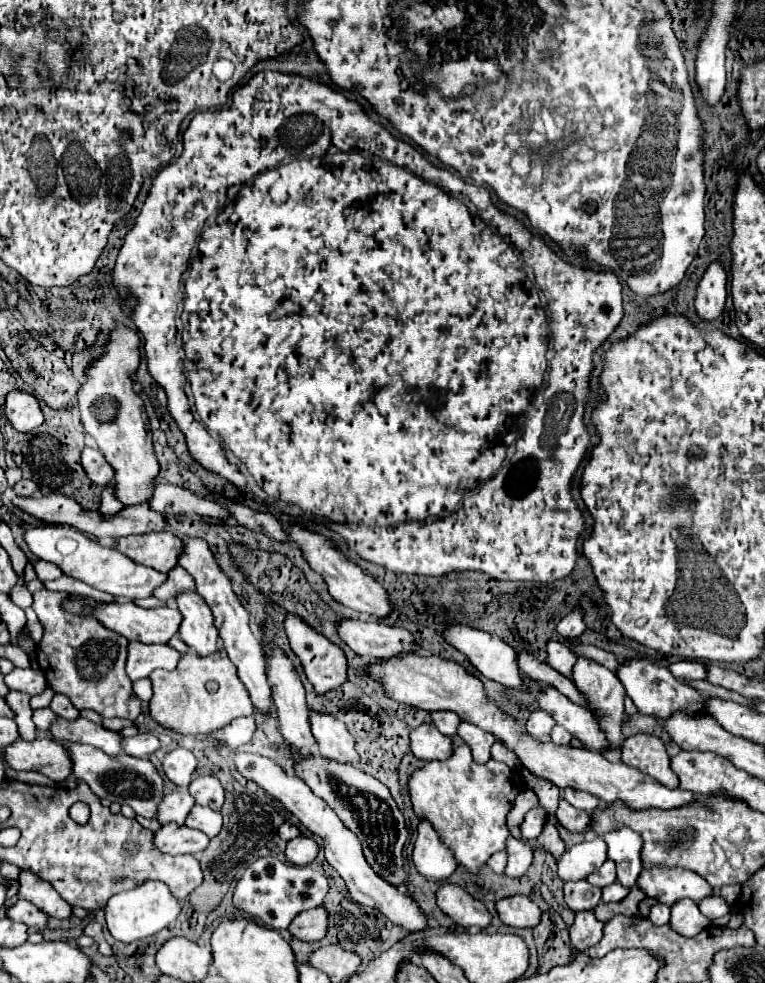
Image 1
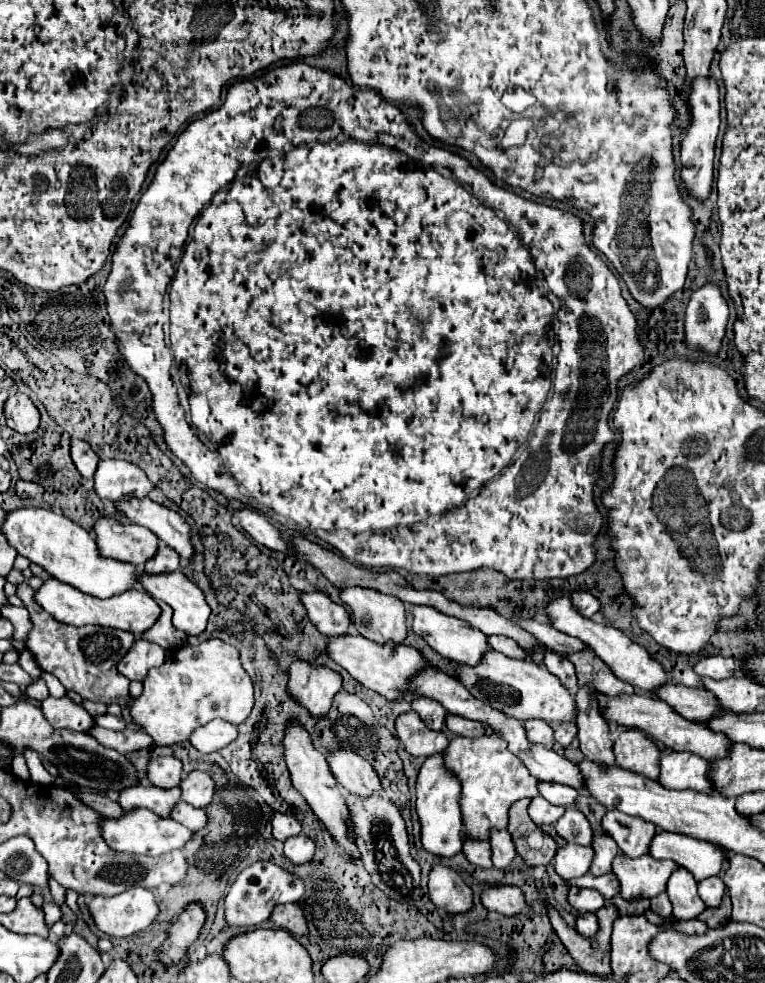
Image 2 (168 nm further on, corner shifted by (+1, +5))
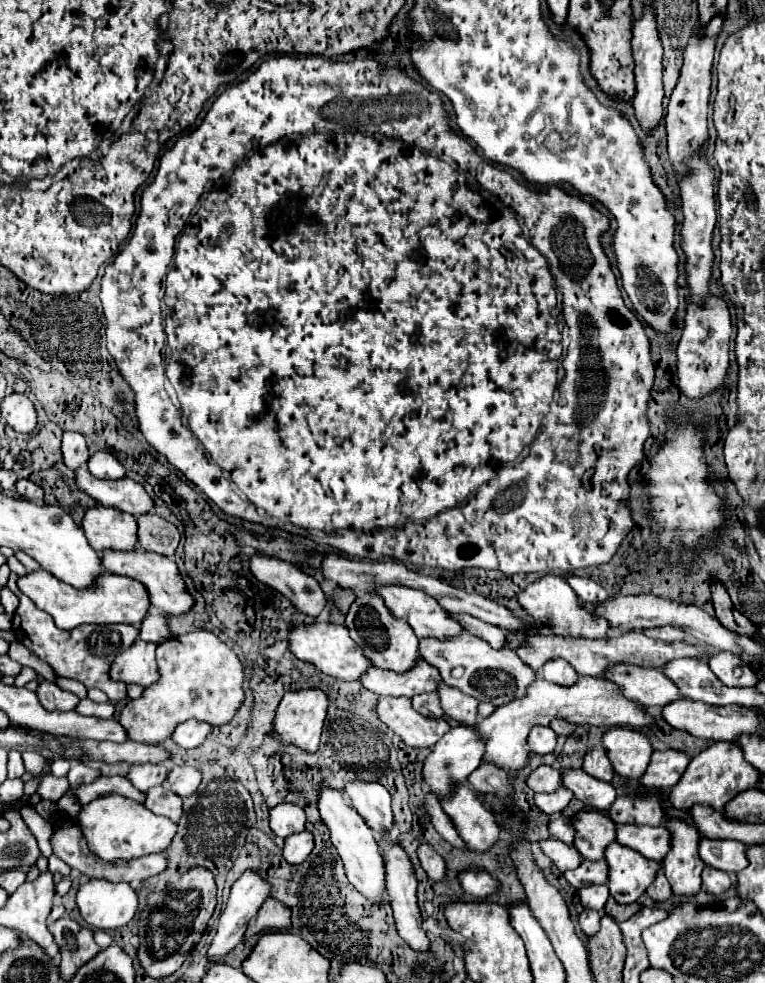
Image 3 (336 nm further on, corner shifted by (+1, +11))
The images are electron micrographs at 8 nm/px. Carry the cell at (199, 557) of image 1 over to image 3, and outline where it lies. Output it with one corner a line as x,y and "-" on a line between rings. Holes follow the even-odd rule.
80,467
76,469
76,481
78,481
78,487
84,493
88,493
92,499
96,499
100,505
122,509
124,513
130,513
134,517
154,511
154,501
146,493
144,485
128,477
120,481
104,481
104,479
92,477
86,467

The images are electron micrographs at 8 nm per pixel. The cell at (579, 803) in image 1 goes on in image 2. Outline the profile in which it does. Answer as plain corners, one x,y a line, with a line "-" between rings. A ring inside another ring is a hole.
540,781
538,783
538,791
540,795
552,803
552,805
574,805
576,797
580,795
578,791
574,791
572,787
564,787
560,783
546,783
546,781

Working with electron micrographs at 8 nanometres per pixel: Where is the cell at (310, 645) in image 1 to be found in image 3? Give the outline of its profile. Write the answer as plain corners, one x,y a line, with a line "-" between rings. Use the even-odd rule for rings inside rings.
304,689
304,691
290,691
282,697
278,709
276,709
276,717
274,717
274,731
280,737
282,743
286,745
296,745
308,753
314,753
318,749
318,741
320,741
320,733
322,733
322,723
326,719
326,711
328,711
330,699
326,693
322,693
322,689

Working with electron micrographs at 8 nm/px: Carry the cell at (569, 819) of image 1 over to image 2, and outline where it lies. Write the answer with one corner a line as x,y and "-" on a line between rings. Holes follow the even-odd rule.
574,805
566,807
566,813
562,815
562,819
558,819
556,833
568,843
576,843
576,845
590,845
592,839
592,827
588,819

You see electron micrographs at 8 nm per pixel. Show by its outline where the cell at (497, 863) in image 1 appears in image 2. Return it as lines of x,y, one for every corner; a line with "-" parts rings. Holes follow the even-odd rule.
464,837
462,839
462,851
466,855
466,859
476,865
476,867
492,867
490,863
490,845
486,841
480,841
480,839
472,839
472,837

